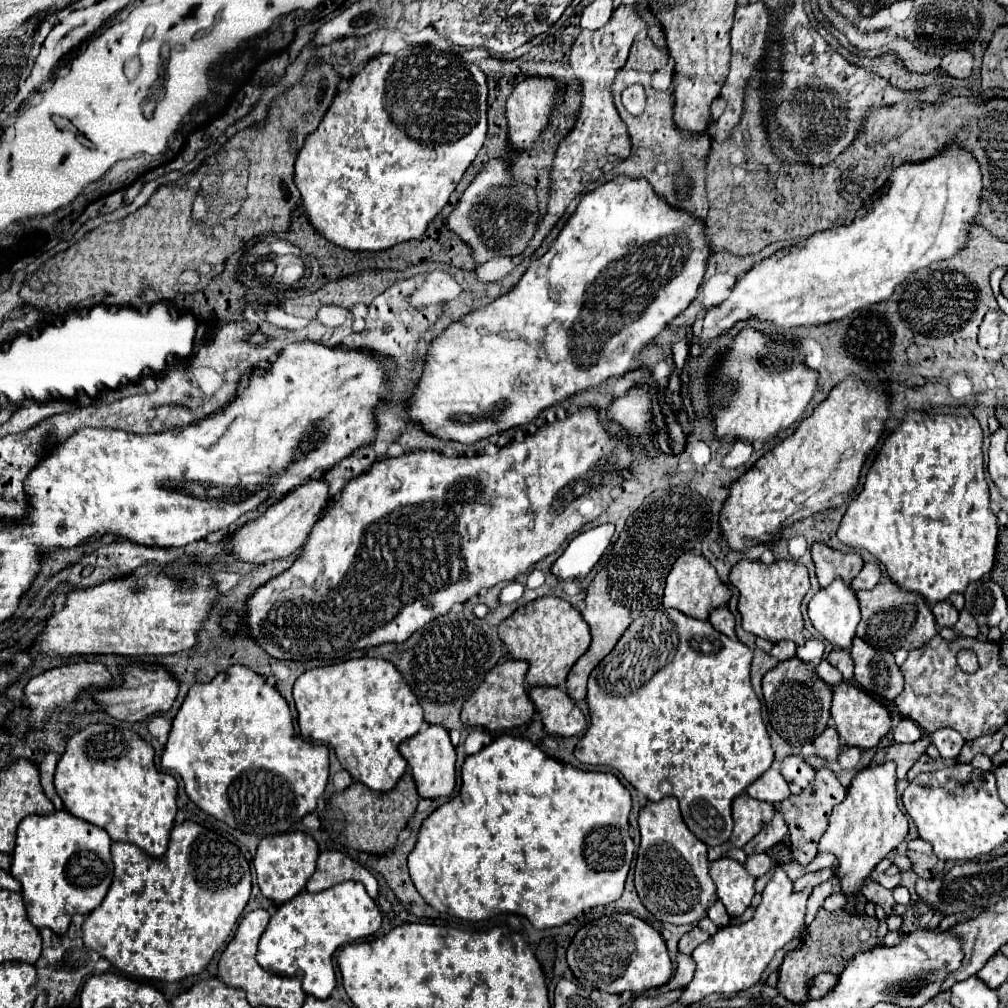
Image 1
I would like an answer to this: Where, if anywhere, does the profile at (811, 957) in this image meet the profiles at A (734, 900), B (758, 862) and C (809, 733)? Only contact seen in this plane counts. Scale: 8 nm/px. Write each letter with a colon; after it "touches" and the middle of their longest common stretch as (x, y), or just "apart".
A: apart
B: apart
C: apart

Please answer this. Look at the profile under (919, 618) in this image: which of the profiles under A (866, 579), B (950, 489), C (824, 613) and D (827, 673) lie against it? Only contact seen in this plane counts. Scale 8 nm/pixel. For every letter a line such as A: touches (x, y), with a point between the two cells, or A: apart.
A: touches (869, 589)
B: touches (909, 591)
C: touches (859, 610)
D: apart

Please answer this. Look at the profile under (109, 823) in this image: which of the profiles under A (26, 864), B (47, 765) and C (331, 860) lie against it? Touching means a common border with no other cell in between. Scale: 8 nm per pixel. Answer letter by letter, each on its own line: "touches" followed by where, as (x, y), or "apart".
A: touches (90, 822)
B: touches (54, 786)
C: apart

